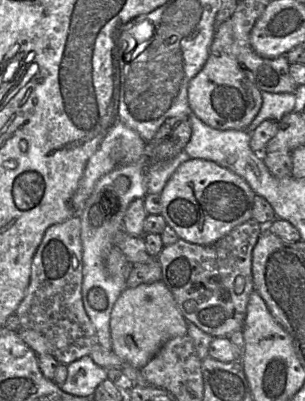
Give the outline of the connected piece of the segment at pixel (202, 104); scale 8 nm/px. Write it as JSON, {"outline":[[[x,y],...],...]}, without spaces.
{"outline":[[[230,18],[217,27],[205,65],[190,80],[188,102],[200,120],[219,130],[245,130],[257,116],[262,105],[262,91],[247,78],[237,61]]]}

